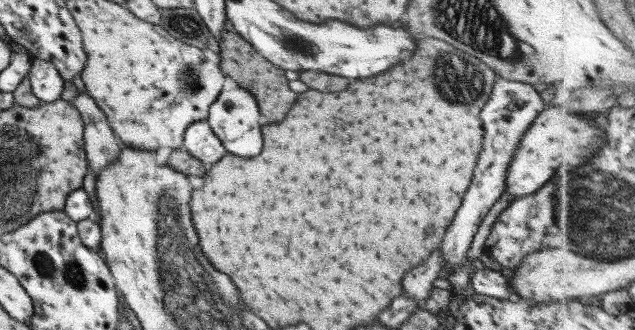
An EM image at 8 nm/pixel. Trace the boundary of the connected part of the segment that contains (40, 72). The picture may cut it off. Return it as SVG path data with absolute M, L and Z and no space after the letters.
M33 58L28 79L34 96L42 102L54 102L60 99L64 79L51 62Z

